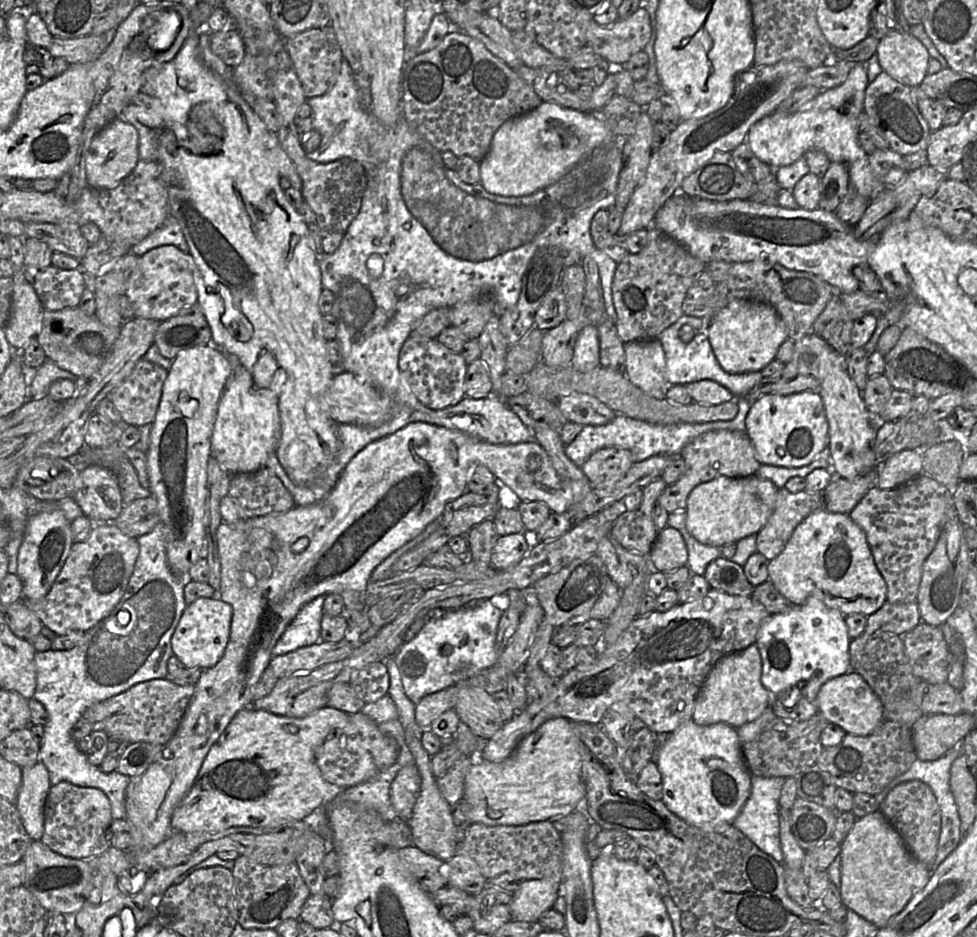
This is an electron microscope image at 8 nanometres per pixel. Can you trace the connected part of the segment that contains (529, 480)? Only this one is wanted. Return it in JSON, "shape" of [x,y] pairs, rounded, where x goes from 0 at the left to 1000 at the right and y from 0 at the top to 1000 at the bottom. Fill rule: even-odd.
{"shape":[[[424,450],[420,451],[417,455],[408,458],[404,462],[395,465],[393,467],[387,469],[378,473],[374,478],[372,478],[353,498],[349,505],[344,518],[338,523],[338,525],[327,536],[314,539],[314,540],[302,540],[301,542],[290,546],[290,547],[279,547],[271,551],[264,551],[253,553],[249,556],[244,556],[240,559],[232,559],[226,557],[222,565],[222,581],[223,581],[223,590],[225,594],[226,602],[226,621],[225,628],[223,631],[222,637],[227,641],[233,644],[237,648],[237,661],[235,668],[235,678],[229,694],[228,700],[226,703],[216,713],[207,715],[206,721],[202,729],[200,730],[200,737],[195,745],[195,748],[190,757],[189,762],[186,765],[184,774],[179,781],[178,785],[174,791],[169,795],[166,804],[166,809],[156,814],[150,822],[144,827],[133,829],[132,838],[129,842],[129,874],[132,875],[141,886],[144,891],[144,896],[140,903],[134,907],[153,907],[164,900],[168,899],[174,892],[177,891],[178,887],[175,883],[175,872],[176,869],[191,847],[191,845],[198,839],[200,831],[204,825],[206,816],[212,807],[216,796],[223,790],[226,783],[230,780],[236,768],[240,764],[248,757],[255,755],[258,749],[258,735],[265,727],[270,715],[274,712],[275,707],[278,702],[278,693],[281,687],[297,666],[297,664],[302,660],[307,650],[315,642],[321,638],[330,635],[336,634],[348,634],[352,639],[352,658],[355,663],[355,670],[353,673],[352,683],[357,683],[360,685],[365,685],[366,680],[375,674],[378,669],[381,667],[377,658],[377,649],[374,645],[374,630],[378,623],[378,618],[381,614],[383,607],[391,601],[399,591],[405,588],[410,583],[415,582],[426,572],[428,572],[440,558],[447,556],[454,549],[459,538],[470,530],[472,530],[478,523],[478,514],[483,502],[490,496],[497,497],[503,505],[507,508],[508,512],[513,517],[517,522],[521,522],[534,535],[548,535],[557,537],[564,547],[575,549],[580,547],[583,540],[586,537],[586,523],[582,518],[582,514],[576,512],[569,504],[563,488],[555,476],[549,471],[540,471],[528,474],[504,474],[497,471],[488,469],[486,466],[480,465],[478,463],[461,459],[451,455],[445,455],[434,450]],[[260,564],[269,564],[276,568],[281,574],[284,585],[282,593],[280,591],[275,592],[275,599],[279,603],[278,613],[274,617],[262,618],[262,622],[259,626],[253,626],[248,620],[249,609],[256,609],[260,613],[260,607],[263,601],[266,598],[259,598],[259,594],[255,590],[255,580],[254,571],[256,567]]]}

